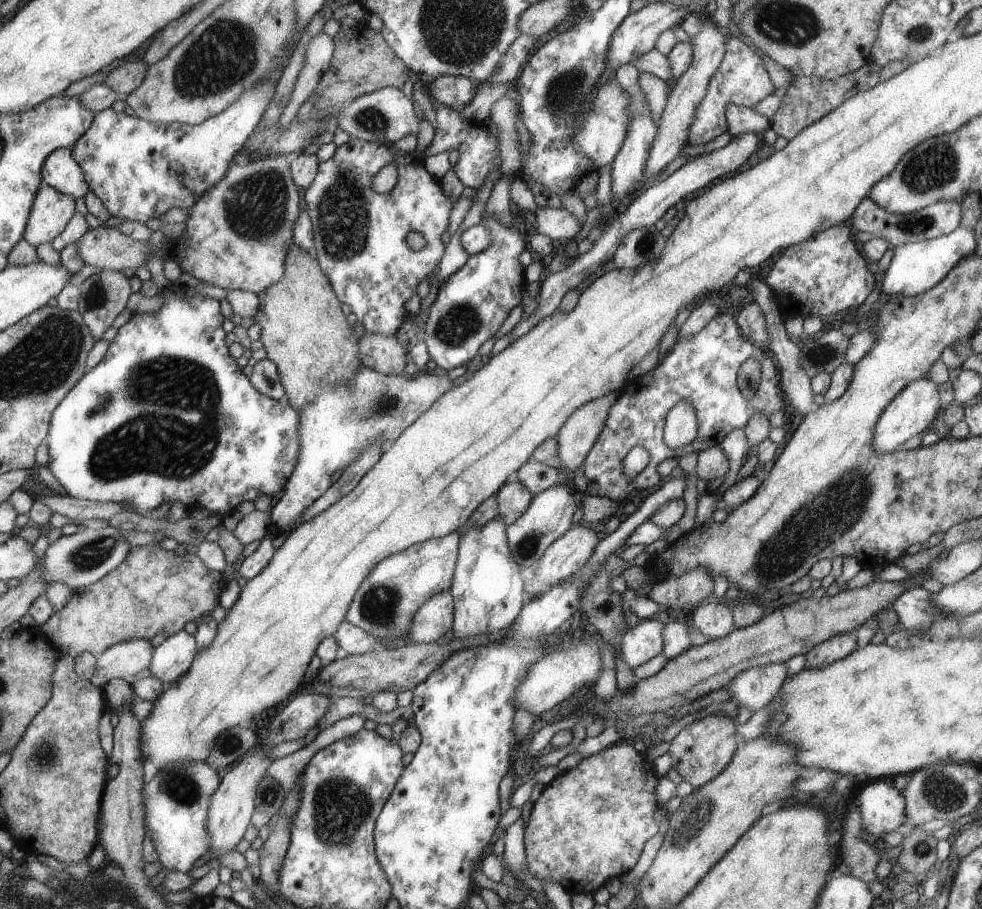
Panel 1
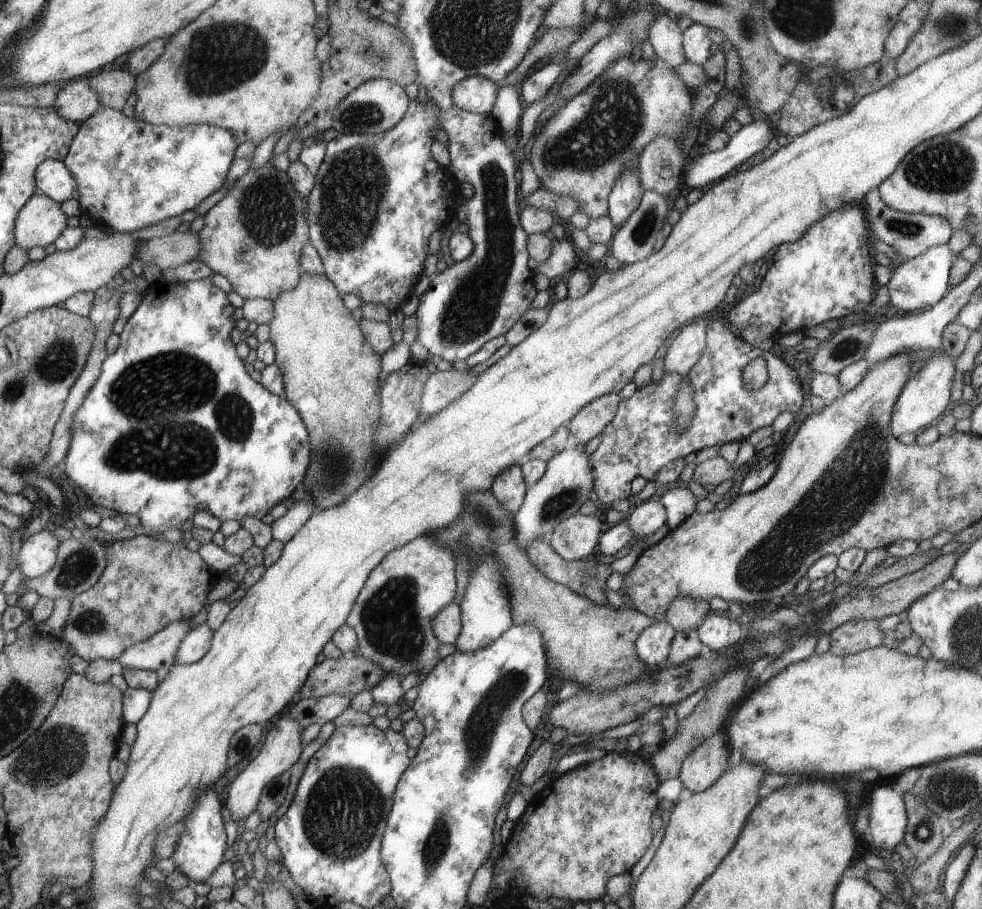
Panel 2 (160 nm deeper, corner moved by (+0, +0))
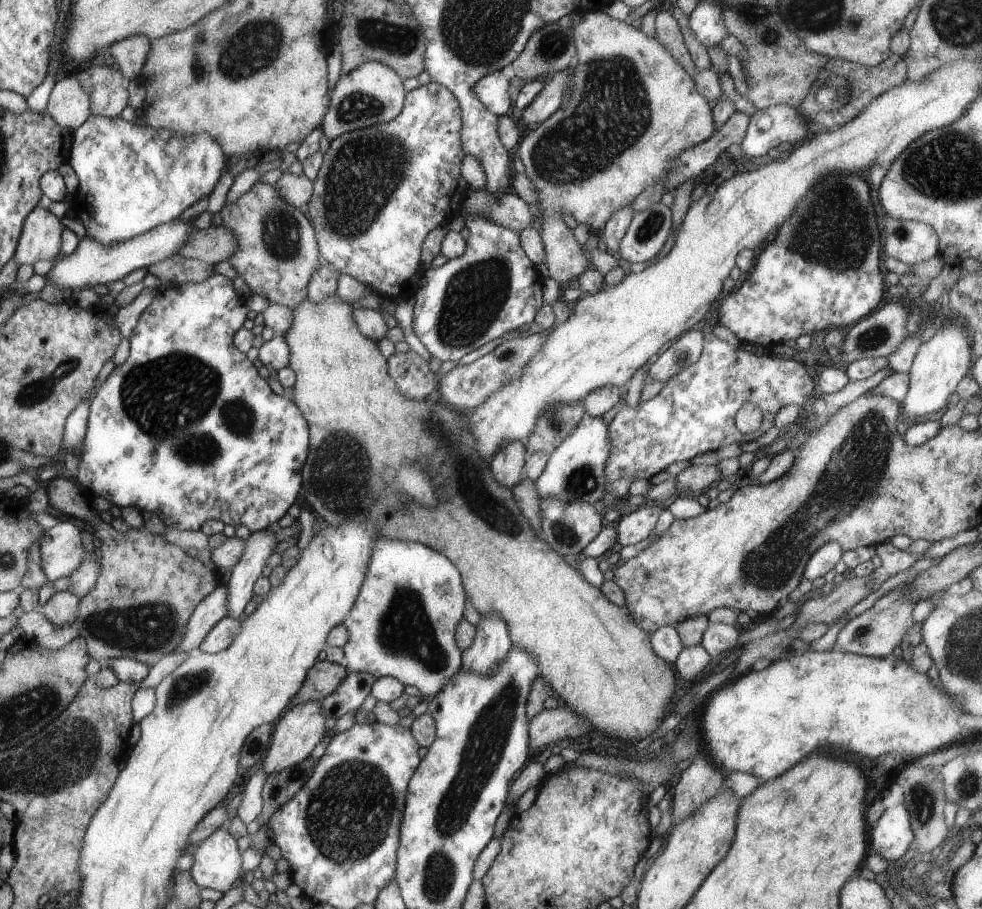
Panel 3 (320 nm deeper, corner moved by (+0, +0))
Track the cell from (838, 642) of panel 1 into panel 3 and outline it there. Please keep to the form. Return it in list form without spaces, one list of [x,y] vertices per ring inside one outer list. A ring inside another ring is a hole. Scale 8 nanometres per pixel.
[[[903,583],[880,596],[874,605],[865,612],[850,619],[839,632],[837,638],[837,650],[865,657],[876,657],[883,659],[892,655],[894,648],[898,648],[909,631],[916,623],[913,619],[914,605],[919,601],[910,592],[910,583]]]

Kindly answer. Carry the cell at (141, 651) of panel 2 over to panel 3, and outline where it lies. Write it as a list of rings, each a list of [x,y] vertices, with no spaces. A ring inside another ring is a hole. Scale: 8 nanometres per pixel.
[[[219,587],[201,603],[186,624],[184,636],[170,654],[190,654],[200,647],[208,632],[228,614],[228,588]]]

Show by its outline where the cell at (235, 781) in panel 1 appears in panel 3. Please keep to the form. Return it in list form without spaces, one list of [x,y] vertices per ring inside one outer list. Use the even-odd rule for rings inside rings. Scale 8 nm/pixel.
[[[322,701],[298,704],[290,708],[278,724],[273,725],[273,736],[270,736],[269,750],[258,766],[266,772],[264,776],[270,776],[274,772],[282,772],[298,762],[303,762],[304,758],[310,756],[310,752],[320,744],[322,736],[326,732],[326,716],[322,712]]]

